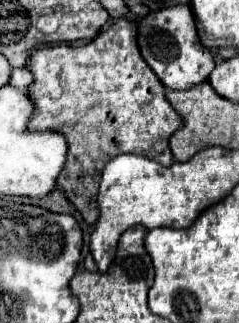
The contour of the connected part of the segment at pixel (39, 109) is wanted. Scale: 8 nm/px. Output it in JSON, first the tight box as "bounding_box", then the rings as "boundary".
{"bounding_box":[27,18,181,224],"boundary":[[[121,18],[107,30],[99,32],[97,38],[85,46],[51,46],[37,48],[29,58],[29,70],[33,74],[33,84],[27,88],[29,100],[33,102],[33,114],[27,128],[35,132],[59,132],[65,136],[69,152],[67,162],[57,178],[57,188],[61,188],[67,200],[81,212],[87,224],[97,220],[97,190],[103,166],[119,154],[139,154],[151,158],[163,166],[173,164],[173,154],[169,150],[169,136],[181,126],[179,114],[171,108],[165,98],[165,86],[159,82],[155,72],[141,58],[135,42],[135,24]]]}

